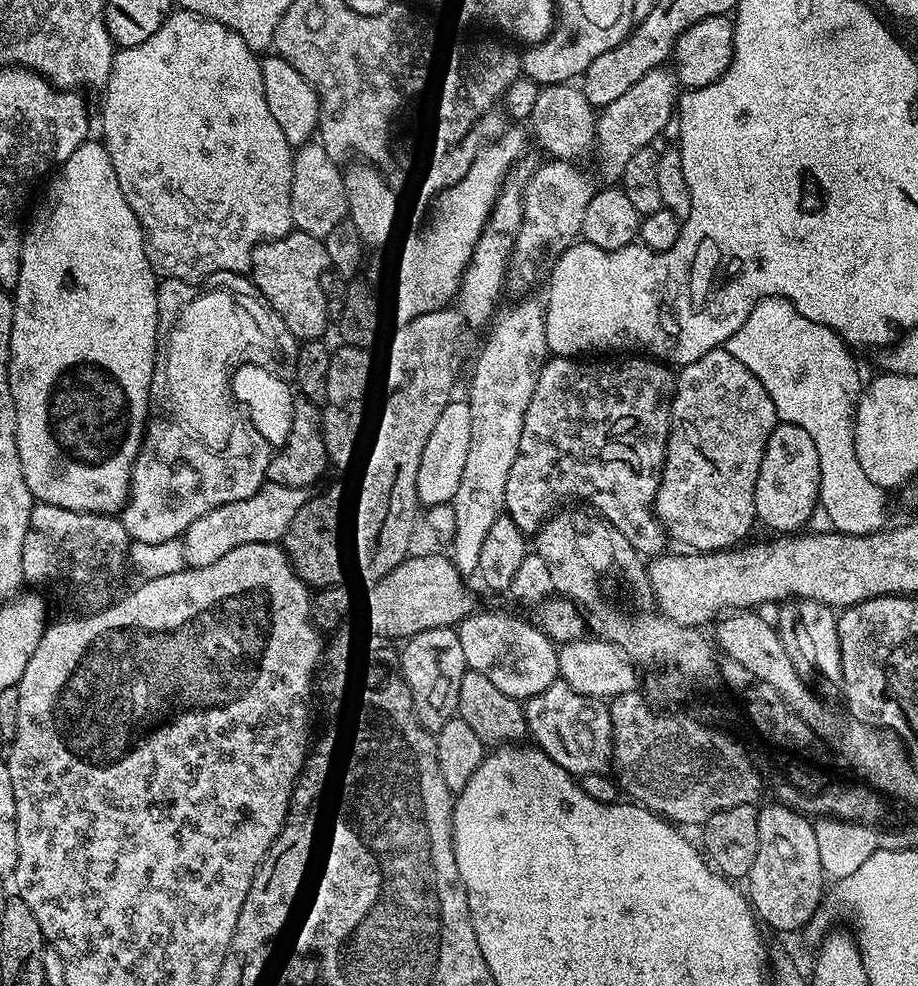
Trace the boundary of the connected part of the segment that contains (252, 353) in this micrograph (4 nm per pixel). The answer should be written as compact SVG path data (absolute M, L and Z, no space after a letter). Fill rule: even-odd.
M216 272L213 276L207 276L205 280L199 282L189 282L187 280L169 280L167 278L159 281L156 293L158 294L158 330L156 335L162 347L158 352L158 363L156 372L152 375L152 385L148 395L148 418L144 426L144 441L140 444L140 449L136 455L136 461L132 467L132 477L128 483L128 500L122 509L122 519L124 528L129 537L136 540L142 546L151 546L162 543L166 540L175 540L183 537L184 531L190 526L190 522L198 522L210 510L214 510L223 504L230 502L242 502L242 498L250 498L259 490L260 485L265 483L268 474L268 462L270 459L270 445L258 430L248 421L247 415L238 407L232 398L232 387L230 385L230 370L241 364L253 364L263 368L280 370L280 367L295 369L296 349L298 341L294 334L282 322L282 318L277 312L273 312L263 300L260 299L251 279L247 275L239 272Z

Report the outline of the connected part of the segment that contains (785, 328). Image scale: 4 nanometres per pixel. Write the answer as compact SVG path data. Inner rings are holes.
M769 298L760 301L752 313L746 318L746 322L728 339L726 350L734 358L738 358L738 362L742 362L742 366L746 366L746 370L750 370L761 386L768 391L768 397L774 402L777 417L785 424L793 424L802 430L806 430L806 434L810 434L810 438L814 438L814 450L818 450L818 462L820 467L820 499L818 501L819 511L824 511L824 516L828 519L827 527L833 532L841 532L847 536L868 536L872 532L881 531L885 527L884 524L884 496L885 489L877 486L874 482L870 482L870 478L866 478L866 470L862 470L862 466L856 457L856 438L854 435L854 409L856 401L860 399L862 391L862 380L860 384L860 368L856 365L856 360L851 356L849 345L845 344L840 338L839 332L834 332L827 328L825 324L818 324L815 320L806 318L800 309L794 307L790 300L782 300L779 298Z

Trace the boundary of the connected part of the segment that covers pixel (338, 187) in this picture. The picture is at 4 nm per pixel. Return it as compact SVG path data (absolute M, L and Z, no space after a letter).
M318 142L302 144L295 149L290 182L290 214L295 231L321 238L345 223L348 203L344 189L344 173L341 165L332 160L330 154L326 154L326 150Z

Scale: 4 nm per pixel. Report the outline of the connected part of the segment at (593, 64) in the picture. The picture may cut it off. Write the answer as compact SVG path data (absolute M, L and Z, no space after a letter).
M649 18L640 23L627 39L618 47L600 54L589 61L588 69L582 80L582 90L585 98L594 108L603 108L614 102L616 98L627 92L630 86L645 79L646 73L662 65L667 59L673 57L675 44L680 39L680 33L668 32L664 22Z

